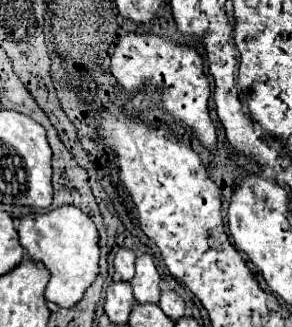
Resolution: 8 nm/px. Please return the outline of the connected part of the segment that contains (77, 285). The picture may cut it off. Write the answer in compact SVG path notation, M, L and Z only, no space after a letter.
M64 205L56 211L32 211L20 219L18 235L28 257L42 261L50 271L46 299L58 307L76 305L84 289L98 275L98 231L92 219L74 205Z

